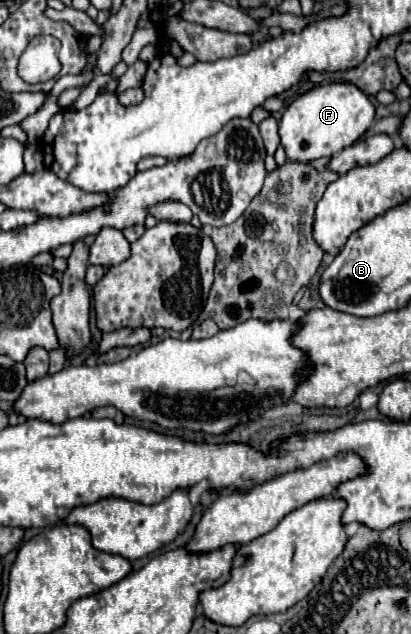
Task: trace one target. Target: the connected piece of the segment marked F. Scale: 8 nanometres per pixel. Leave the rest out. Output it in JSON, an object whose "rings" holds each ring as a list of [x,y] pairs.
{"rings":[[[332,82],[310,88],[292,100],[280,118],[280,140],[292,162],[310,162],[330,158],[346,146],[352,146],[374,122],[374,104],[360,88],[348,82]]]}

